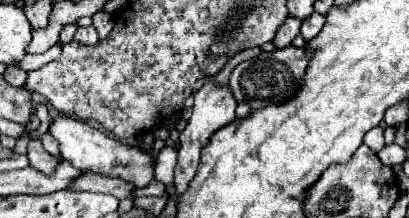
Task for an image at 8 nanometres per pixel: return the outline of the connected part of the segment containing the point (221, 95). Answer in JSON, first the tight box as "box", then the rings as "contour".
{"box":[174,83,236,193],"contour":[[[206,83],[196,95],[194,95],[194,105],[192,105],[192,117],[186,125],[186,129],[180,133],[180,151],[178,151],[178,163],[174,169],[174,183],[176,183],[176,191],[184,193],[188,183],[192,181],[196,167],[200,163],[200,151],[202,147],[208,143],[208,139],[224,125],[232,123],[236,119],[236,99],[232,97],[228,87],[220,87],[216,83]]]}

